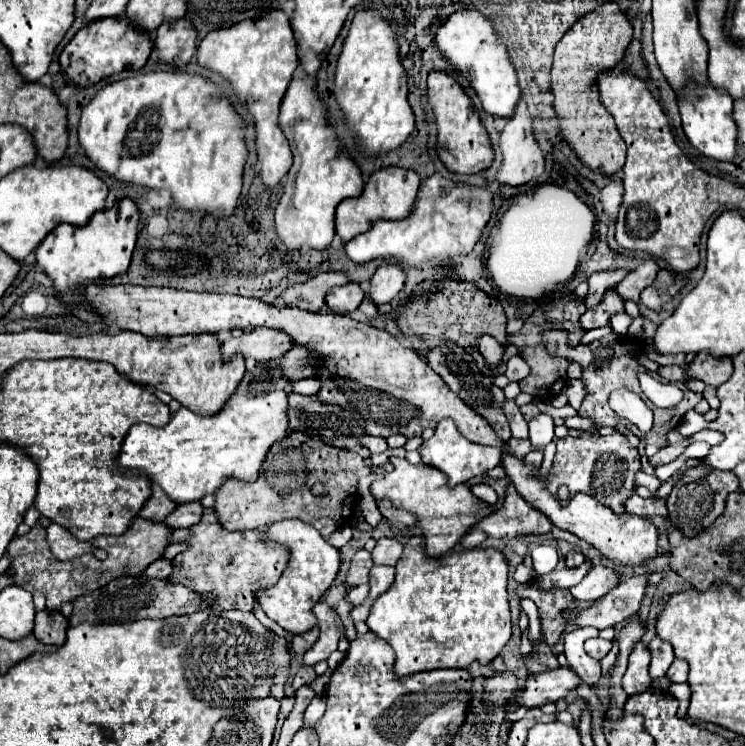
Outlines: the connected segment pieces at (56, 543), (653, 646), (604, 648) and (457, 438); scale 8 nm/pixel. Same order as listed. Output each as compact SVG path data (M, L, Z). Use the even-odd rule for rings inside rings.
M50 525L46 529L46 541L50 547L50 553L58 559L58 561L70 561L74 557L84 555L86 551L94 551L94 555L98 557L106 557L104 549L94 549L92 543L82 543L78 539L74 539L66 529L62 529L60 525Z
M654 637L648 645L650 649L650 655L652 655L652 661L650 661L650 677L652 679L658 679L658 677L664 677L668 667L672 665L674 661L674 653L672 653L672 647L670 643L662 641L660 637Z
M596 637L596 639L588 639L588 641L584 643L586 653L588 653L590 657L598 659L598 661L610 651L610 647L612 647L612 643L606 641L606 639L600 639L600 637Z
M444 419L438 423L434 437L424 441L422 447L418 449L422 455L422 461L430 467L436 467L438 471L442 471L448 477L448 485L456 487L458 483L466 483L474 477L480 477L484 473L488 473L490 469L494 469L496 465L502 463L502 449L500 447L486 447L480 443L474 443L470 439L466 439L458 427L454 425L452 419Z

